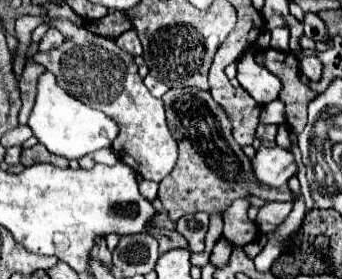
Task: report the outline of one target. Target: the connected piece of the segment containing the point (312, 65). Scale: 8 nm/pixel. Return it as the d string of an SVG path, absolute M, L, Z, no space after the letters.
M315 55L301 59L301 71L303 71L311 81L319 81L319 79L321 79L321 69L323 69L323 65L321 65L321 61L319 61Z

